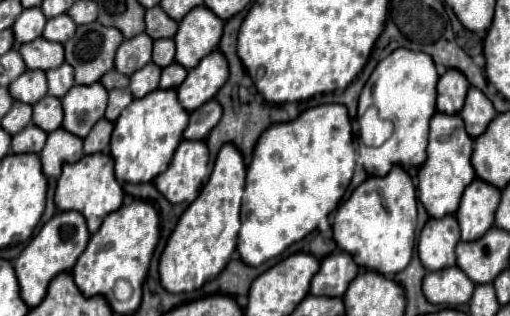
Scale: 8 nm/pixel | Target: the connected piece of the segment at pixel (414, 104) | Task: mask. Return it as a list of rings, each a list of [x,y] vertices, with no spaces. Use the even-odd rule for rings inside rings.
[[[396,49],[376,65],[362,89],[358,113],[364,113],[370,105],[376,105],[380,117],[394,123],[394,133],[380,147],[360,147],[360,159],[368,175],[386,175],[392,165],[422,165],[426,159],[428,121],[436,113],[436,83],[438,71],[432,57],[426,53]]]

